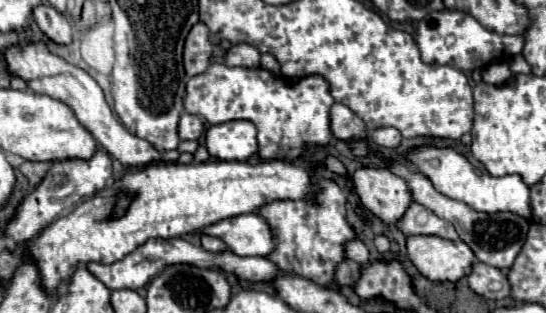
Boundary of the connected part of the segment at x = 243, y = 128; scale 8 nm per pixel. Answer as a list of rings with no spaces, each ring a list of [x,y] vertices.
[[[227,121],[206,130],[209,155],[221,161],[247,161],[257,153],[257,129],[251,121]]]

